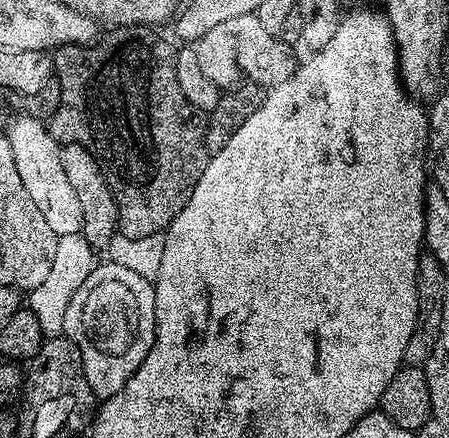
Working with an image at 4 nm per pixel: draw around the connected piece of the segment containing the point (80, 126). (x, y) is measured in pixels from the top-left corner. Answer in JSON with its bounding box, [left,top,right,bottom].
[48,26,212,240]

